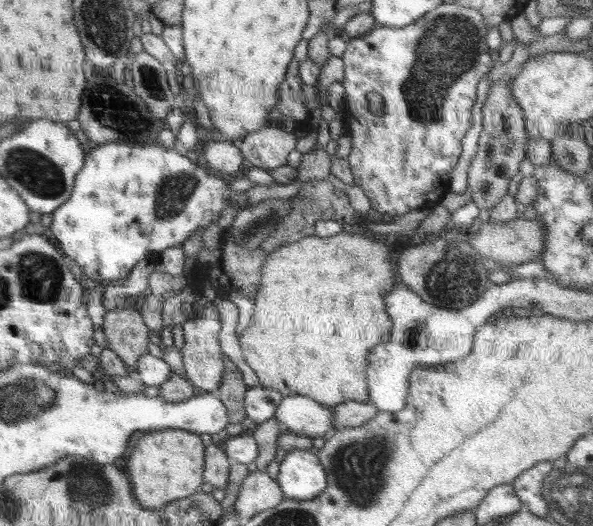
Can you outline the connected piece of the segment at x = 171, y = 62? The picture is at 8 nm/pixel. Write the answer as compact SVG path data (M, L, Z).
M144 33L140 40L143 50L150 54L150 56L156 57L162 63L167 72L171 91L175 95L179 95L182 88L182 77L177 58L172 54L170 48L164 43L160 35L153 33Z

